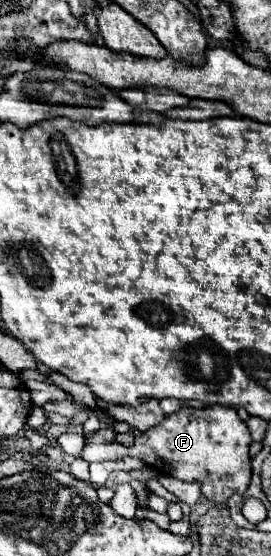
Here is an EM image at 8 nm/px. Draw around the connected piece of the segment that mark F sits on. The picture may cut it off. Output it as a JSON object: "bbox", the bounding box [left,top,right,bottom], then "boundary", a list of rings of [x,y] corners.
{"bbox":[80,406,252,502],"boundary":[[[230,406],[206,408],[180,408],[168,414],[158,426],[152,426],[136,438],[132,446],[118,442],[112,444],[86,444],[80,458],[86,462],[122,460],[126,456],[142,460],[146,466],[158,468],[162,474],[192,482],[202,482],[202,494],[212,502],[226,502],[232,494],[244,494],[252,476],[248,446],[252,442],[250,430],[244,420]]]}

